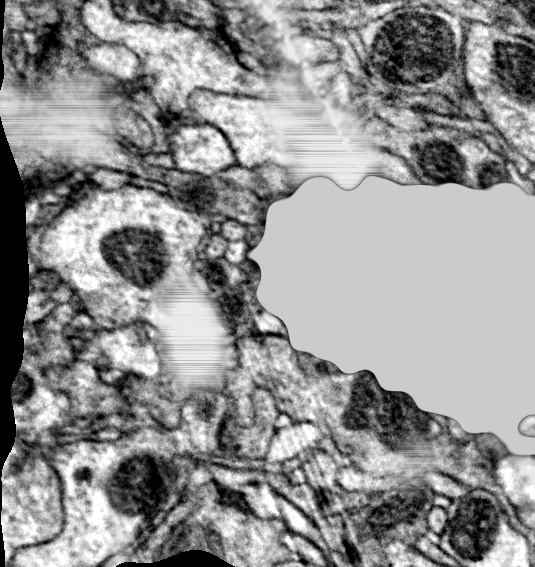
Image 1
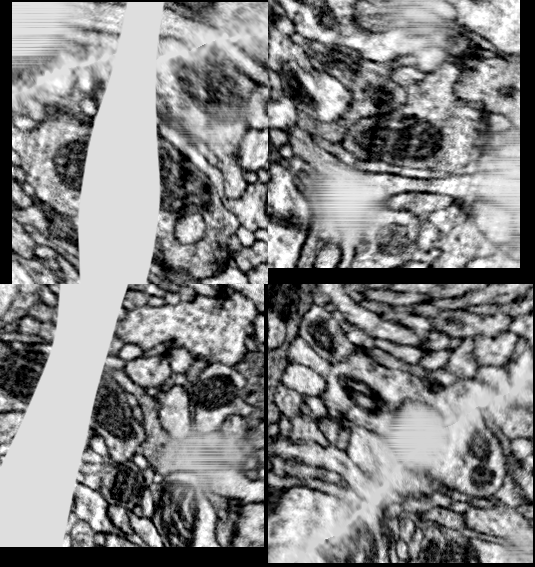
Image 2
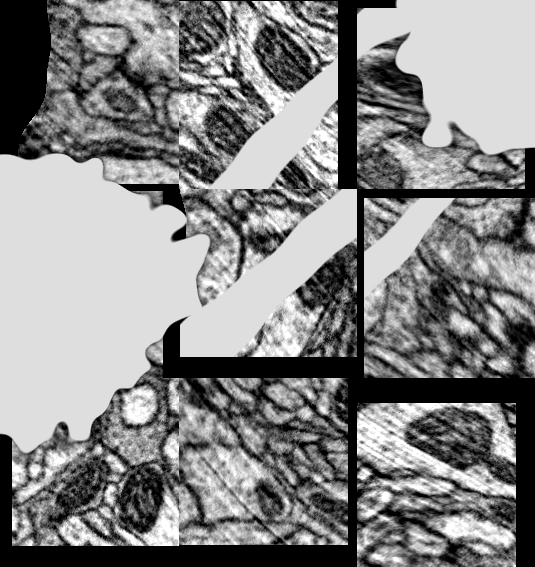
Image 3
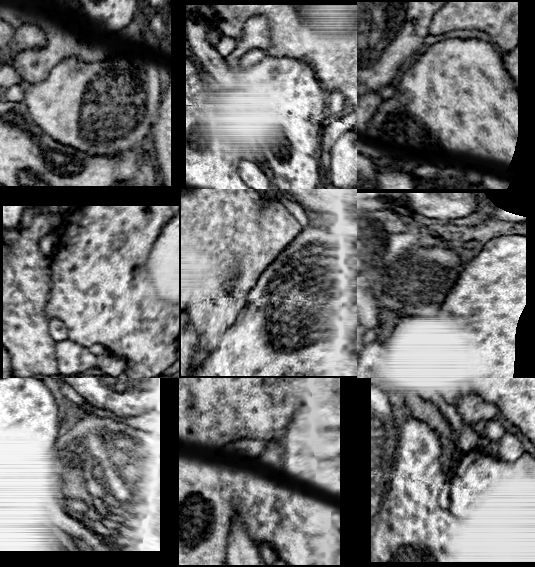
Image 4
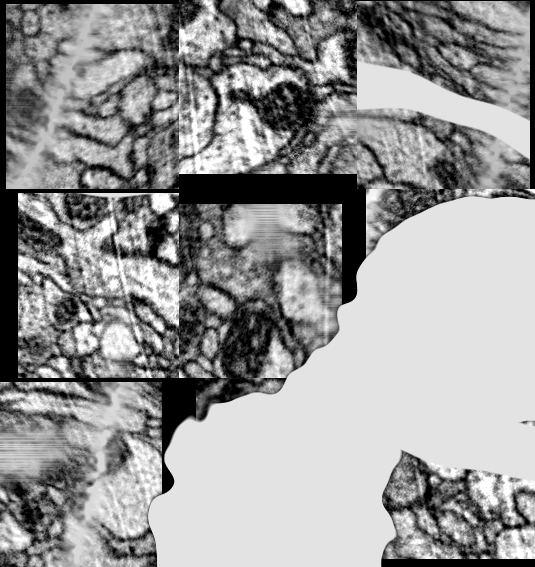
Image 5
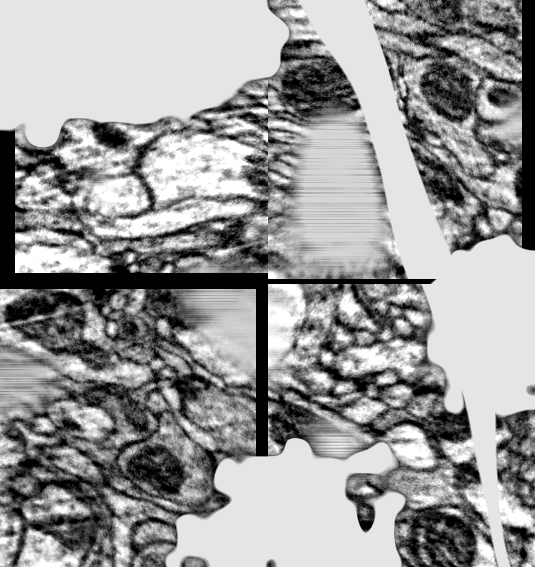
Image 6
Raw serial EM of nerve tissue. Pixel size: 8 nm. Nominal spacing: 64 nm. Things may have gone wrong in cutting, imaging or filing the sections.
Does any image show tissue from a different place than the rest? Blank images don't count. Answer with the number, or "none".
4

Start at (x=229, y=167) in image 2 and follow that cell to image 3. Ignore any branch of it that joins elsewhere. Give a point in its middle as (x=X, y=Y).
(x=273, y=64)

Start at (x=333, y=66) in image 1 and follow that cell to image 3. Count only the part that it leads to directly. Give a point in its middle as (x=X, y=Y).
(x=273, y=415)

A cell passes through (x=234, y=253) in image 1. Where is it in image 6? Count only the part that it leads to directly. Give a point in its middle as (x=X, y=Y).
(x=136, y=298)

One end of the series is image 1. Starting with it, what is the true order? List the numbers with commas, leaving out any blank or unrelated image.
1, 5, 3, 6, 2

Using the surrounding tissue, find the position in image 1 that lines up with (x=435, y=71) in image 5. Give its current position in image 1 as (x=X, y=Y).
(x=277, y=68)

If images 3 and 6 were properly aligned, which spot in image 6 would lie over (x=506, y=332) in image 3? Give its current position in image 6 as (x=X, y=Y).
(x=416, y=342)

